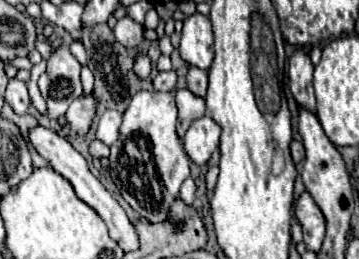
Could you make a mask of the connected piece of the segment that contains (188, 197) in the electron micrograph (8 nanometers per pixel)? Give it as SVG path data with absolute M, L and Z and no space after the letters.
M188 178L184 184L182 184L182 190L180 190L180 198L184 200L184 204L192 204L194 202L194 196L196 196L196 186L194 186L194 180Z

